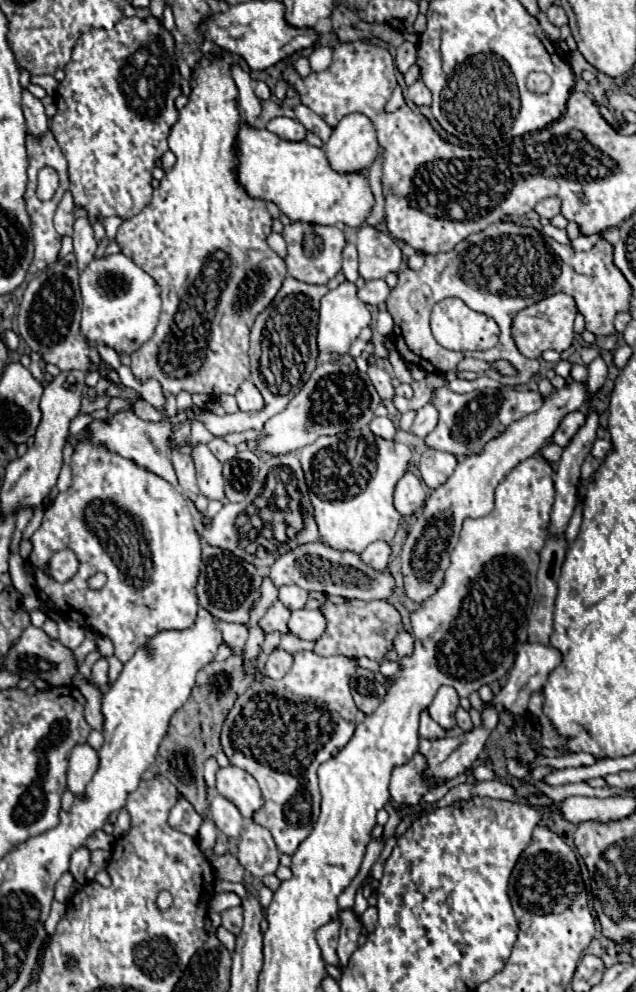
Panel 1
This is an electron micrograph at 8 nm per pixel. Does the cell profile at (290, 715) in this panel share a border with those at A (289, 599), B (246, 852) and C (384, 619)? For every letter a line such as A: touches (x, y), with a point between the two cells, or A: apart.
A: apart
B: touches (270, 833)
C: touches (333, 655)

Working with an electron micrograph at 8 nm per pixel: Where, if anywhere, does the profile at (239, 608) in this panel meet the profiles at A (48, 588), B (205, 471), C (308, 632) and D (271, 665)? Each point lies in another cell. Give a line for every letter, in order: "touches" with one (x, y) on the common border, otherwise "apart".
A: touches (198, 575)
B: apart
C: apart
D: apart

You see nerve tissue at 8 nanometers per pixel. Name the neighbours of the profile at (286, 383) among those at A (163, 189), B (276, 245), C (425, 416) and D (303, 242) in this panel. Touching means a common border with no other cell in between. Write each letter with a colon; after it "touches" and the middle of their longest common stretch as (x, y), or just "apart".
A: touches (253, 323)
B: apart
C: apart
D: touches (306, 282)

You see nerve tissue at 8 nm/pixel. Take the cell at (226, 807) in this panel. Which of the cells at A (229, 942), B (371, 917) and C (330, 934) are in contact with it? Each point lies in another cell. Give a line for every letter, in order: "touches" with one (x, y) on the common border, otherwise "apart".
A: apart
B: apart
C: apart

